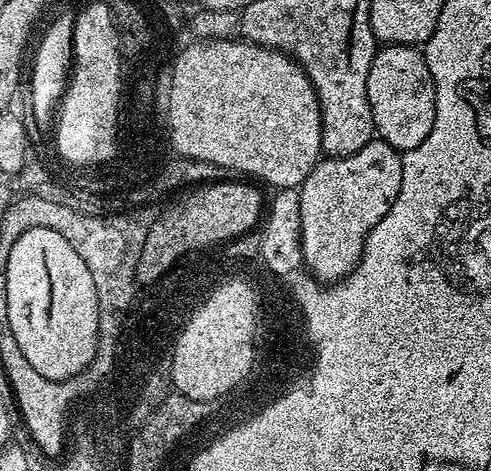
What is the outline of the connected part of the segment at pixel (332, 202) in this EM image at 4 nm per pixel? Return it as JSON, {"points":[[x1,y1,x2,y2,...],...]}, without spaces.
{"points":[[379,139,366,143,354,155,325,156,317,161,298,186,302,265,311,276,322,283,335,283,355,269,368,233,398,199,403,162,401,150]]}

